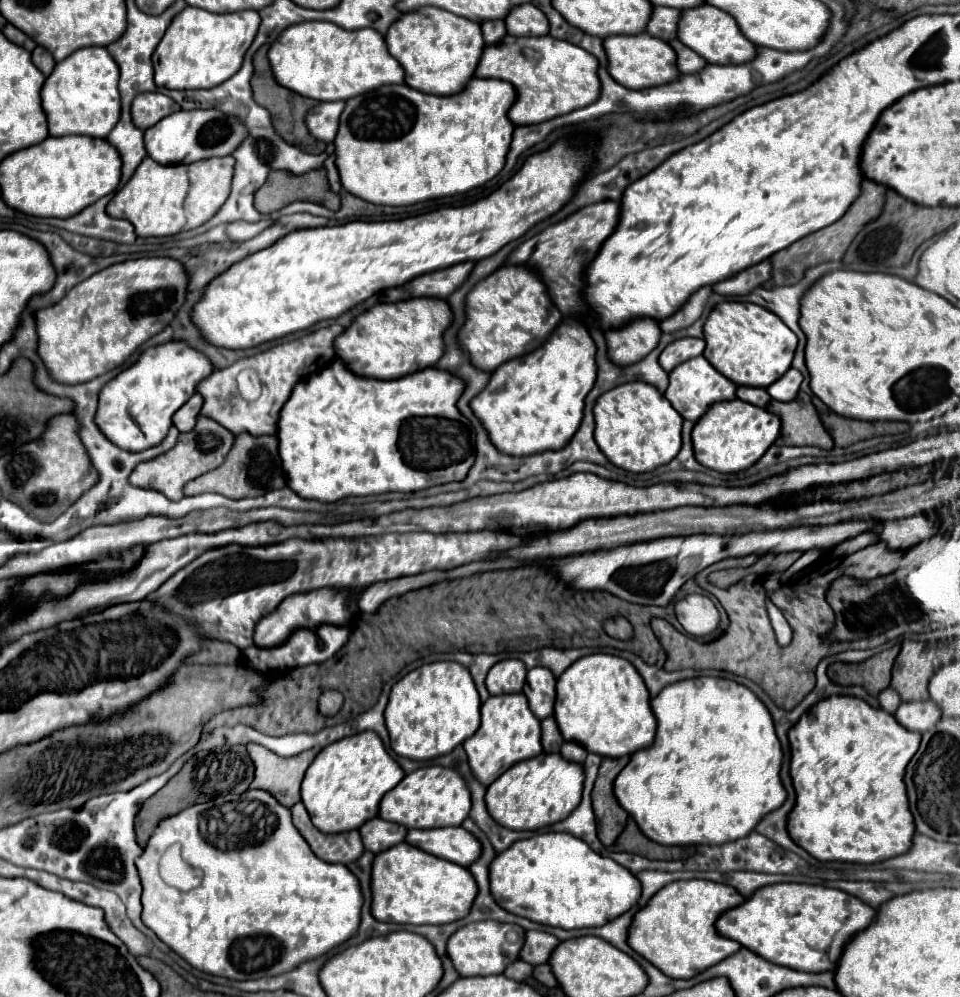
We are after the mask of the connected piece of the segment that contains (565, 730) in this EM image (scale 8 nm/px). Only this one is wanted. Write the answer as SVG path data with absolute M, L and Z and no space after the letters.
M607 653L577 659L557 679L555 721L565 741L577 741L601 757L623 757L645 749L653 743L657 729L641 675L627 659Z

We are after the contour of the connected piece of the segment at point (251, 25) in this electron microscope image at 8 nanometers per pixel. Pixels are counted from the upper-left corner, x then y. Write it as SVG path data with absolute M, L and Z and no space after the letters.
M185 7L165 31L161 45L153 53L155 81L167 89L211 89L233 77L251 47L261 17L257 11L237 11L215 15L199 7Z

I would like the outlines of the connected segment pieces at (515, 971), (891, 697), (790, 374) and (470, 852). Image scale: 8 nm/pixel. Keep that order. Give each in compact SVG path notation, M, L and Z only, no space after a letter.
M517 961L515 965L509 965L509 969L505 969L505 973L509 979L515 979L515 981L525 981L533 975L533 965L525 963L525 961Z
M885 689L881 695L879 695L879 703L881 703L881 709L887 711L887 713L895 713L897 707L901 705L901 699L897 697L897 693L893 689Z
M789 369L779 381L775 381L773 385L767 387L767 393L775 399L775 401L793 401L799 393L799 385L803 381L801 371L797 369Z
M463 827L409 829L407 843L461 867L469 867L473 861L477 861L483 849L479 839Z

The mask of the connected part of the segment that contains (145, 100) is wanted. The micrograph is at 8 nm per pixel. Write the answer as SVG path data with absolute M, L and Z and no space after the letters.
M139 93L133 101L131 115L133 115L133 123L145 131L151 125L155 125L157 121L161 121L163 117L167 117L179 109L181 107L163 93Z

